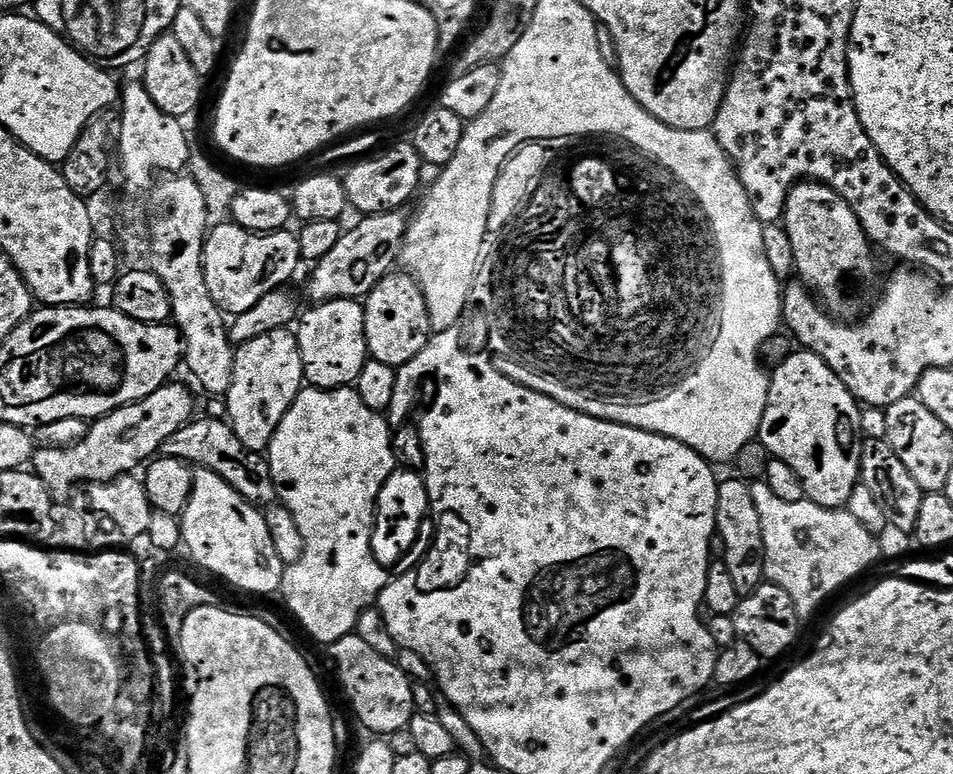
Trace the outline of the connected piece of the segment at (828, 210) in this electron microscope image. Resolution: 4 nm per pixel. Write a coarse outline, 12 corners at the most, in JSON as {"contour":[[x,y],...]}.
{"contour":[[801,182],[782,223],[824,311],[877,307],[874,245],[833,188]]}

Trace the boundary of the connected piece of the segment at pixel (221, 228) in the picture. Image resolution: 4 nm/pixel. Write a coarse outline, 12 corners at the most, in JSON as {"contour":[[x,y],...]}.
{"contour":[[220,222],[204,277],[221,312],[241,316],[302,264],[291,231]]}

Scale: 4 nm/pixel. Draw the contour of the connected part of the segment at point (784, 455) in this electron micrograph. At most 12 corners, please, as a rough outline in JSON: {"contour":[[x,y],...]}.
{"contour":[[813,352],[771,373],[769,457],[843,509],[860,483],[861,405]]}

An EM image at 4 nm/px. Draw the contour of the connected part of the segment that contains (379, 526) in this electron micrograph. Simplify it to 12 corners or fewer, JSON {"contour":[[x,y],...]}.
{"contour":[[397,468],[376,499],[371,552],[386,569],[429,513],[419,472]]}

